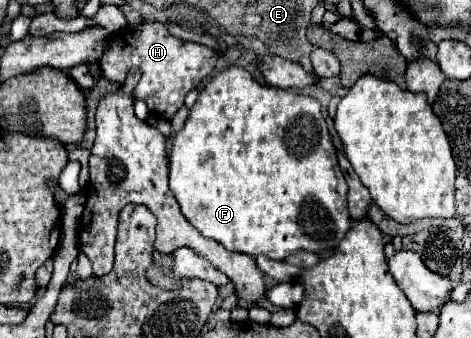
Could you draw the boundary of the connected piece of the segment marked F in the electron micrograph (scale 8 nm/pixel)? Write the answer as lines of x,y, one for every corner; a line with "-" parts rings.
230,67
222,73
218,73
202,91
198,101
194,103
194,107
190,109
190,117
184,125
184,129
180,129
174,139
172,139
172,151
170,151
170,189
174,193
174,197
180,203
180,209
184,213
184,217
208,239
214,239
218,243
222,243
228,251
238,251
238,253
246,253
246,255
266,255
274,261
284,261
286,257
290,257
296,251
312,251
312,253
320,253
320,251
328,251
328,249
336,249
338,243
344,239
344,235
350,231
352,227
352,219
348,213
348,185
346,179
338,167
338,159
336,159
336,149
332,145
326,121
320,113
320,103
312,97
300,95
294,89
276,89
270,85
260,85
252,79
252,75
248,71
244,71
242,67

